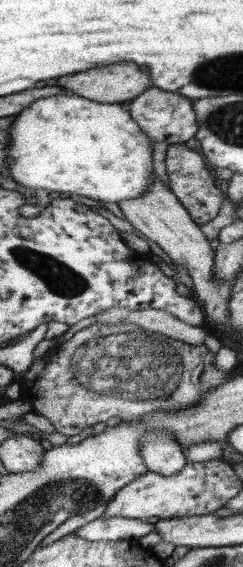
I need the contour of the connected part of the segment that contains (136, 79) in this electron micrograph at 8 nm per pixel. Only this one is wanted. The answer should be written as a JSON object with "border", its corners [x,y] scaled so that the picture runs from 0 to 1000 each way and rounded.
{"border":[[[477,111],[469,118],[403,118],[403,122],[337,125],[321,132],[263,132],[255,139],[239,139],[239,150],[272,153],[296,168],[395,182],[444,182],[444,185],[527,185],[535,178],[568,175],[626,153],[609,129],[584,129],[551,111]]]}

